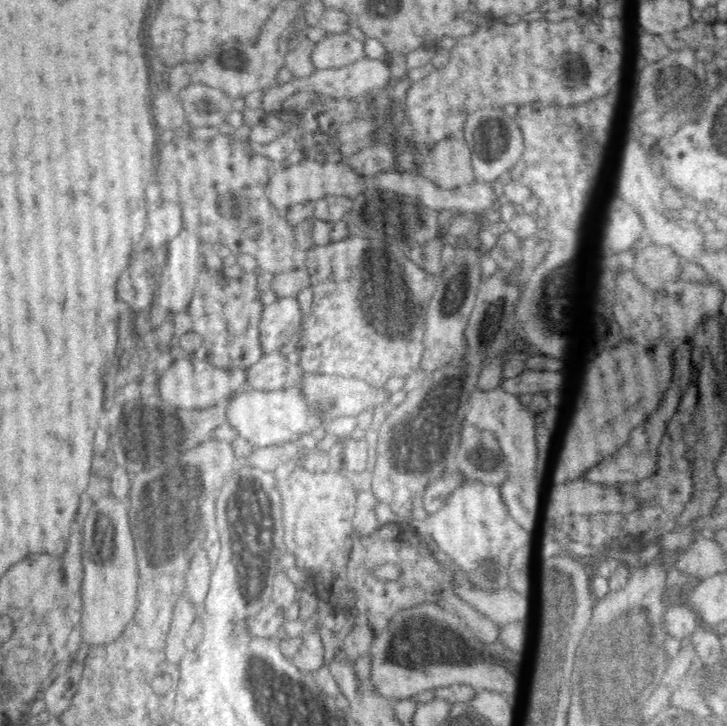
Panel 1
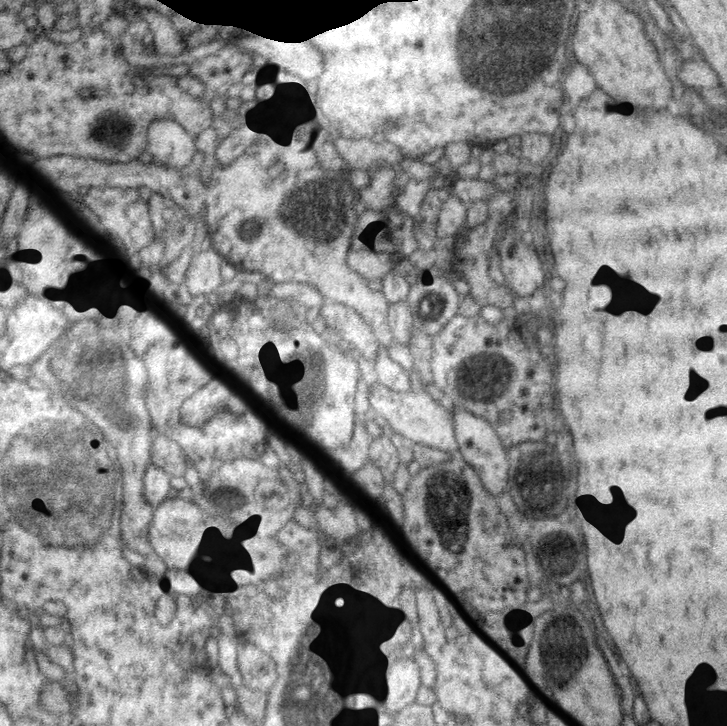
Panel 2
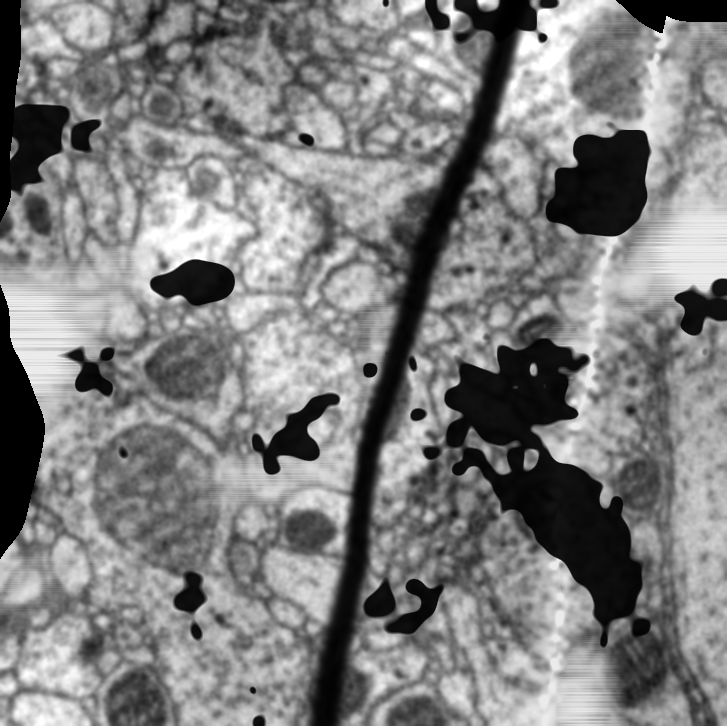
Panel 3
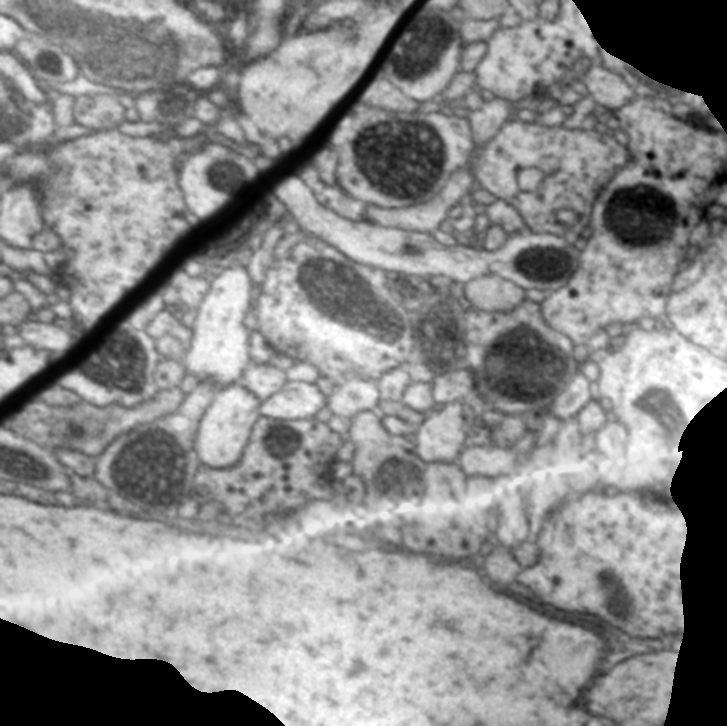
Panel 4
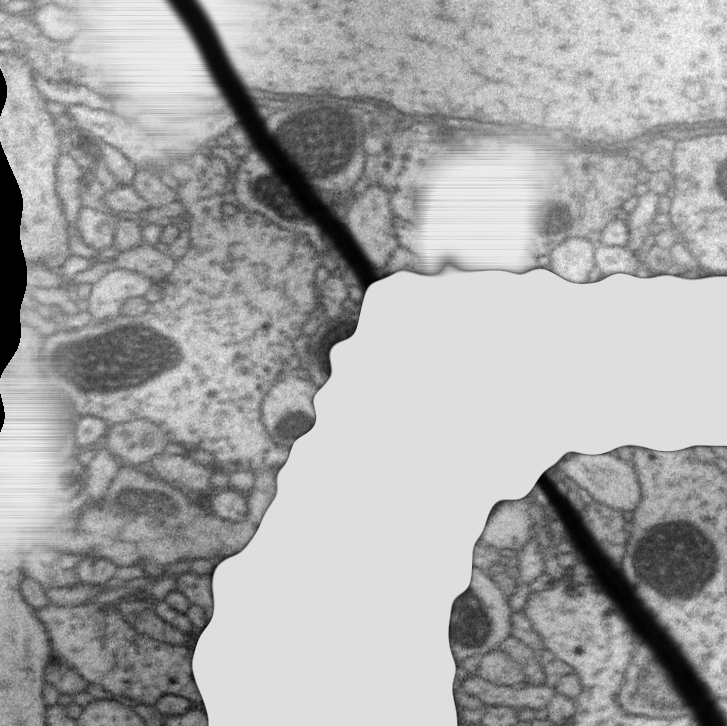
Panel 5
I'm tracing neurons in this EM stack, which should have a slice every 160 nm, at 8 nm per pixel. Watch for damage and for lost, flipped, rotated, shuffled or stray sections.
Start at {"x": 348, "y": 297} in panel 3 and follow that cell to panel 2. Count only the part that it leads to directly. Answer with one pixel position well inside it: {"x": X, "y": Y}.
{"x": 205, "y": 274}

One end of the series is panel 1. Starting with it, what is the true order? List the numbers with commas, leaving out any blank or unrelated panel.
1, 4, 5, 2, 3

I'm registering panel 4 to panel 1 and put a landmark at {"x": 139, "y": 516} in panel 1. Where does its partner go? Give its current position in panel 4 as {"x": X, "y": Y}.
{"x": 68, "y": 458}

